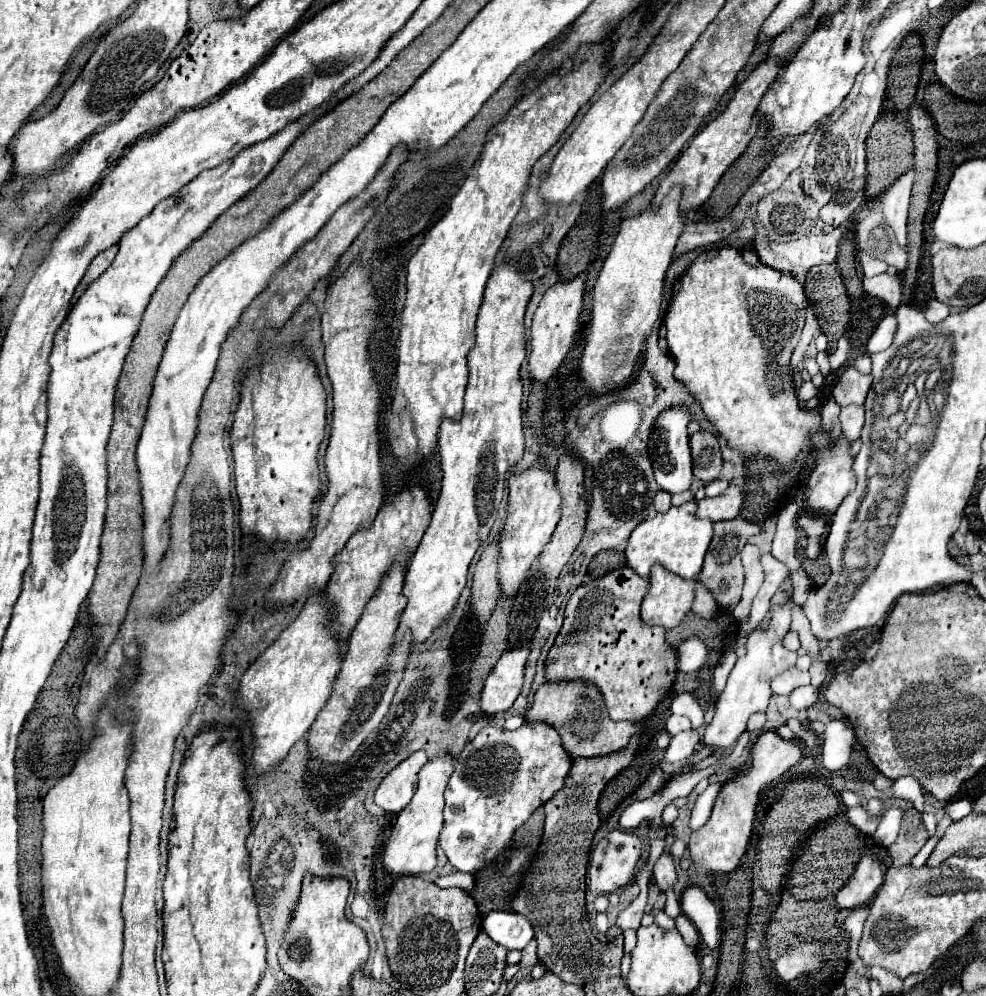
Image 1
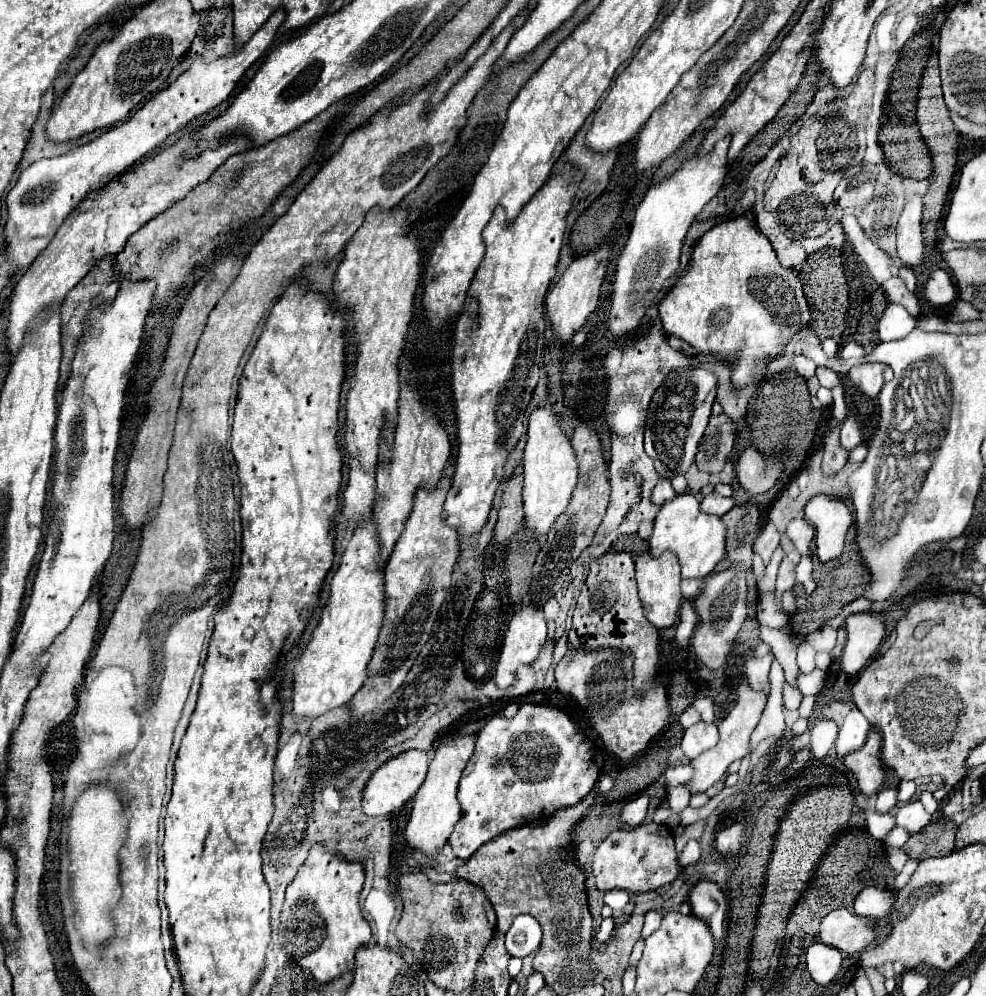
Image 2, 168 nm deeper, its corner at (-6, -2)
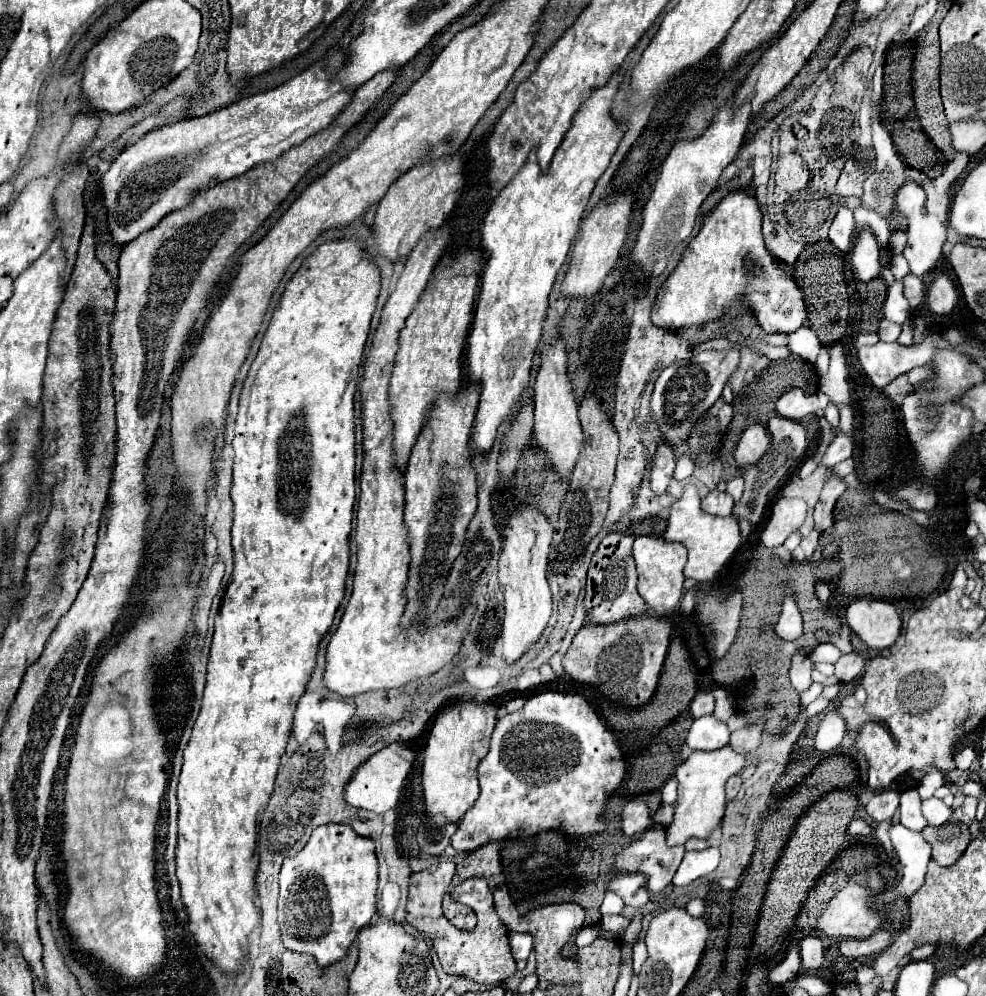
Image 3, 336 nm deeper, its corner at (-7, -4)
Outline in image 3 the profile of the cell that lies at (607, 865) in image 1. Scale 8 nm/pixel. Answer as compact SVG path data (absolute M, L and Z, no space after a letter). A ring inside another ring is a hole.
M651 828L643 834L641 840L629 844L617 858L613 868L621 874L639 872L647 878L647 888L651 892L661 892L671 884L685 848L683 846L667 846L665 830Z

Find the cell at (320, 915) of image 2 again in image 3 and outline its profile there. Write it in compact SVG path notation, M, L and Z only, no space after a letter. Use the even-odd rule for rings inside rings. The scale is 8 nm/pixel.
M331 822L319 826L305 848L281 866L279 922L285 946L295 952L313 954L323 968L341 960L359 930L375 914L377 878L379 864L371 838L359 836L345 824Z

